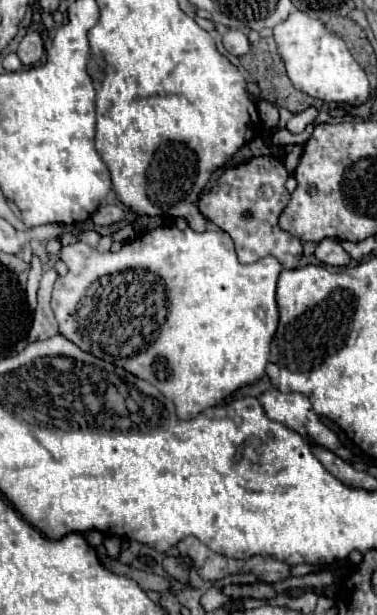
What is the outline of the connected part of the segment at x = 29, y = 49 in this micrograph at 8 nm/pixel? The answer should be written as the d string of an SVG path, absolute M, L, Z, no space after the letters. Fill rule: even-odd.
M28 32L22 38L16 54L18 54L18 58L20 58L20 62L24 66L34 66L42 58L42 54L44 54L44 44L42 44L40 34L38 32Z

